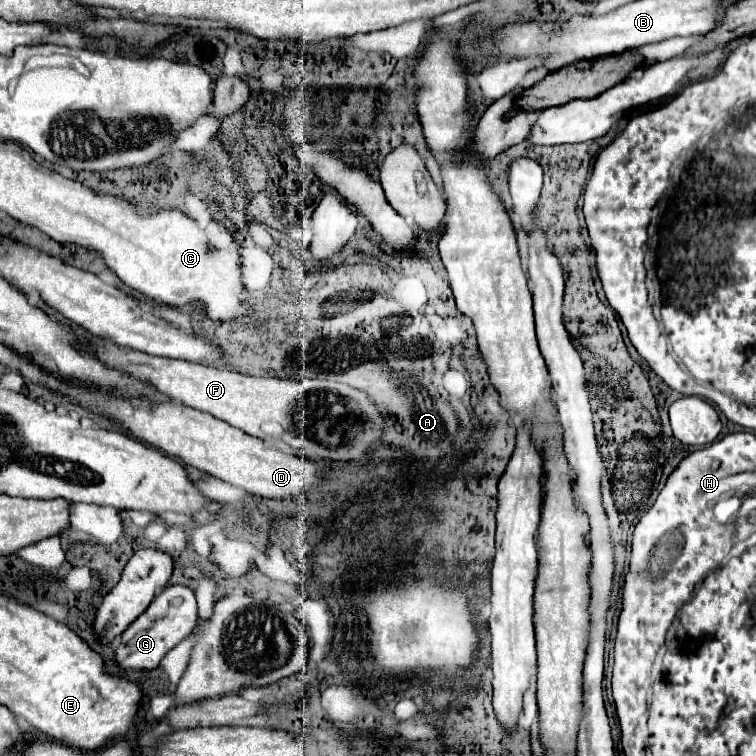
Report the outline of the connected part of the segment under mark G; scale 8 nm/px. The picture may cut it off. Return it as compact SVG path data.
M171 585L165 587L147 607L139 619L135 619L125 633L121 635L117 649L115 649L115 661L123 669L155 669L161 659L171 651L175 645L179 645L183 639L187 639L199 621L197 601L191 587L185 585Z

